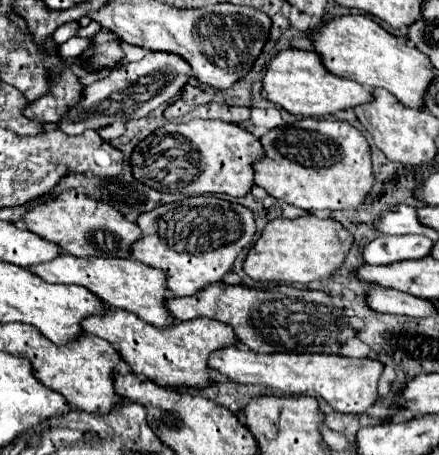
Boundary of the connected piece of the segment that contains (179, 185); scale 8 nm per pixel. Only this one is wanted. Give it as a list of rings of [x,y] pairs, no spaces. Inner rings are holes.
[[[191,120],[187,124],[167,124],[157,128],[131,154],[133,176],[161,192],[171,194],[187,194],[187,196],[201,196],[201,194],[229,194],[229,196],[245,196],[253,188],[253,164],[263,158],[263,144],[257,136],[247,132],[243,126],[235,122],[223,120]]]

